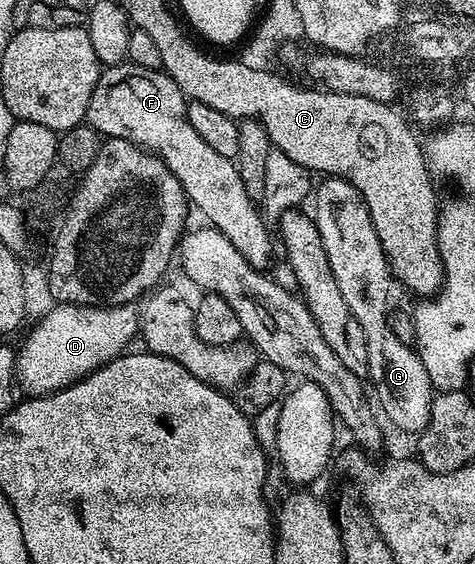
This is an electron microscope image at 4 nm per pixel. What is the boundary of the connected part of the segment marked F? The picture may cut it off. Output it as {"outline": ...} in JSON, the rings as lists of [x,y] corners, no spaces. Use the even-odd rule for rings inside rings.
{"outline":[[[119,64],[105,67],[99,73],[86,122],[106,138],[123,138],[164,160],[176,180],[180,180],[189,205],[193,209],[195,206],[215,230],[224,232],[248,264],[265,271],[274,246],[276,250],[275,239],[274,242],[270,239],[270,230],[254,207],[257,206],[255,199],[248,196],[237,165],[200,140],[200,132],[188,120],[187,105],[182,89],[162,70]]]}

